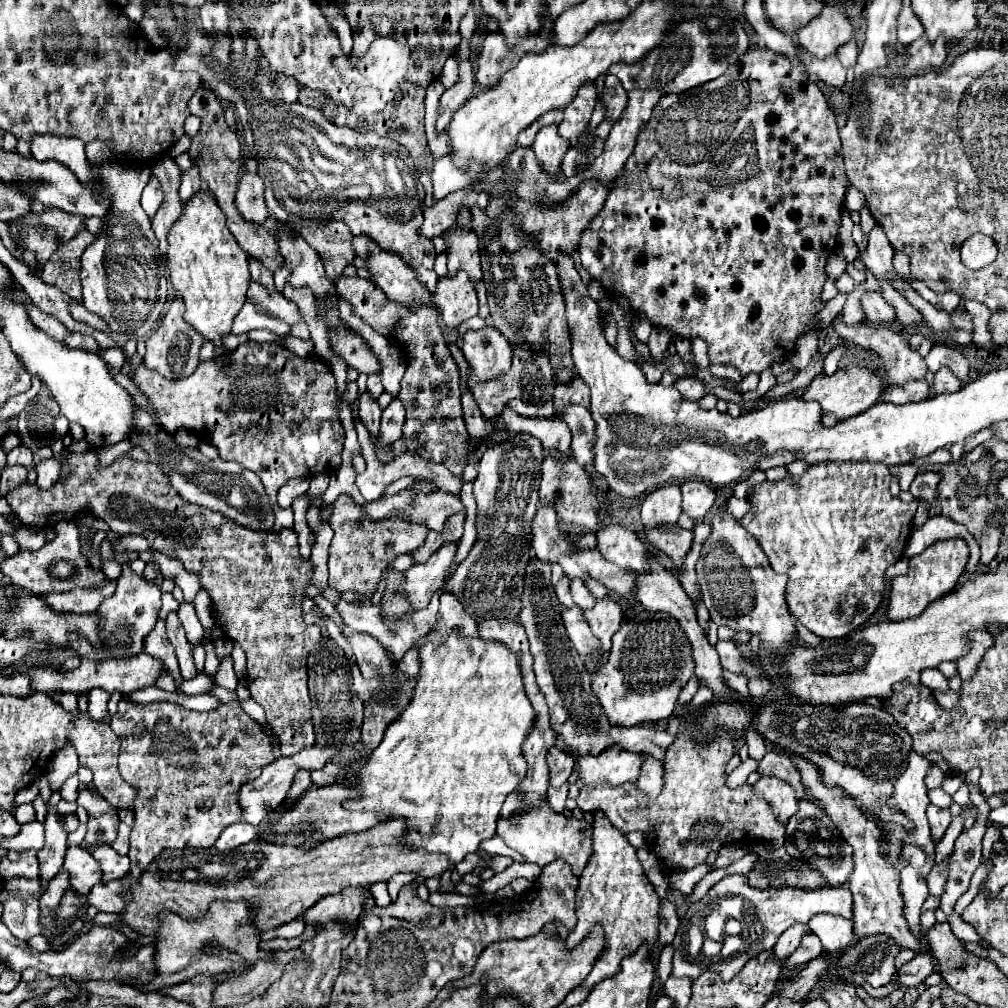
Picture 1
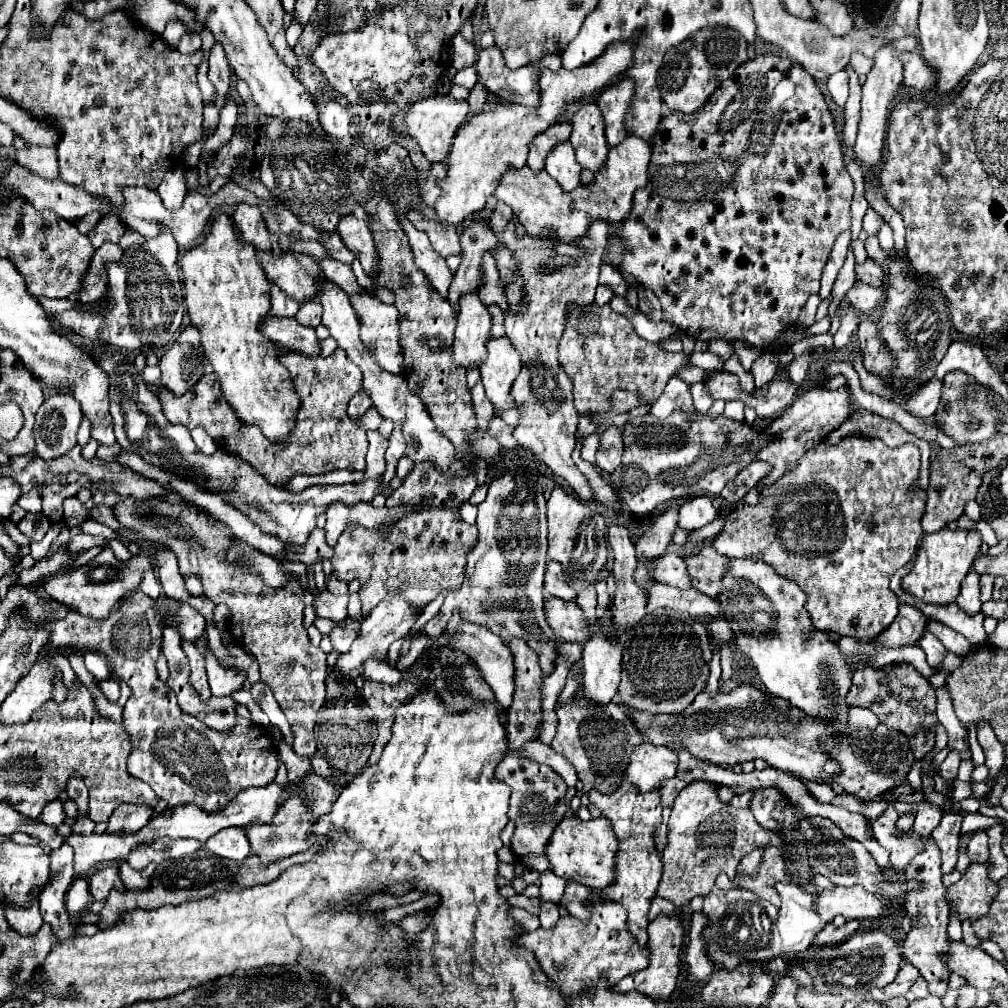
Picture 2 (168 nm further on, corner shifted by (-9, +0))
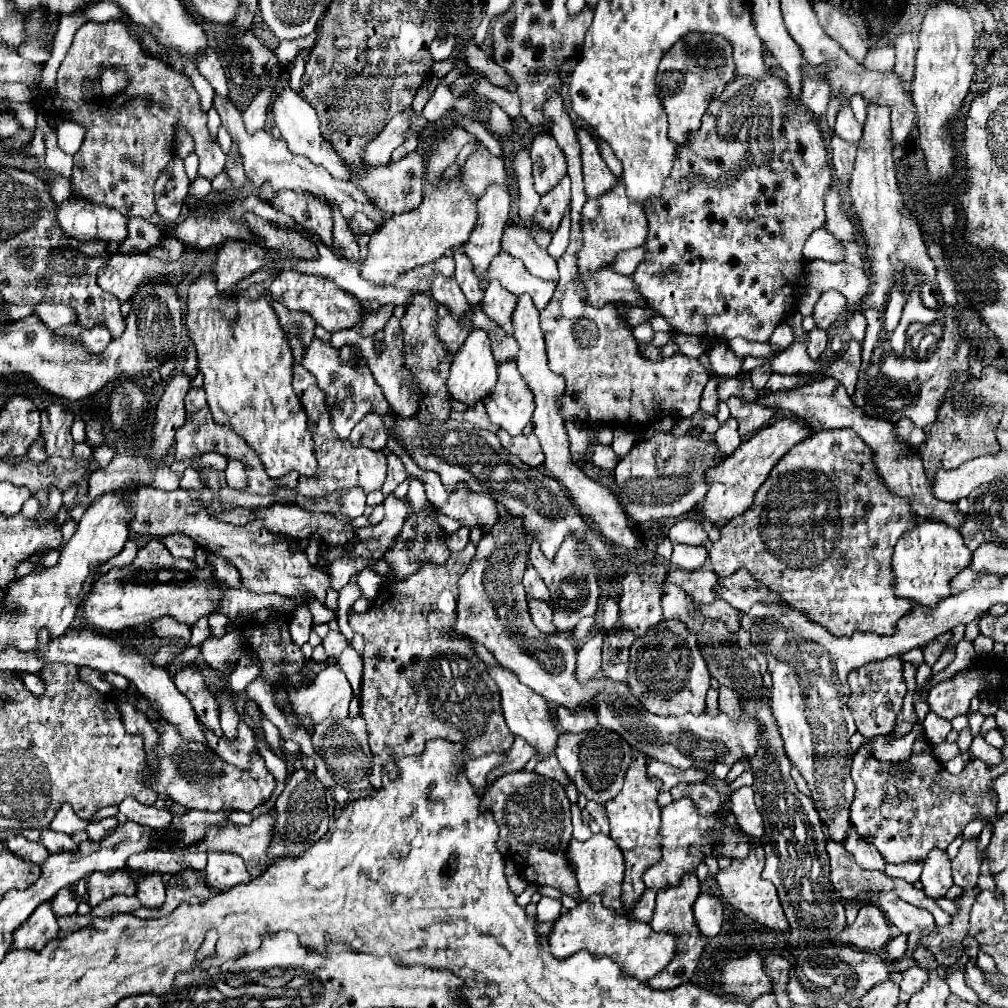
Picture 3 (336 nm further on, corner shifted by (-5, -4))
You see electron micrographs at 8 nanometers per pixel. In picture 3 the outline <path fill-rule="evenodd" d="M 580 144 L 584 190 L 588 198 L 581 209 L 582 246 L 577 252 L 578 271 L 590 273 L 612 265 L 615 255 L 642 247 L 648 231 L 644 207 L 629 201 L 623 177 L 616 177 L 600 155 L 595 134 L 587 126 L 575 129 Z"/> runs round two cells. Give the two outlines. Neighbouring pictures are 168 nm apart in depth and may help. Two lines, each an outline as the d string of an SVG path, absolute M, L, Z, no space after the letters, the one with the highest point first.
M587 126L575 129L580 144L584 190L587 197L601 196L613 188L616 176L600 155L595 134Z
M616 177L613 188L601 196L586 198L580 218L582 246L576 255L580 273L595 272L610 267L616 254L642 247L645 243L648 225L644 207L629 201L623 177Z

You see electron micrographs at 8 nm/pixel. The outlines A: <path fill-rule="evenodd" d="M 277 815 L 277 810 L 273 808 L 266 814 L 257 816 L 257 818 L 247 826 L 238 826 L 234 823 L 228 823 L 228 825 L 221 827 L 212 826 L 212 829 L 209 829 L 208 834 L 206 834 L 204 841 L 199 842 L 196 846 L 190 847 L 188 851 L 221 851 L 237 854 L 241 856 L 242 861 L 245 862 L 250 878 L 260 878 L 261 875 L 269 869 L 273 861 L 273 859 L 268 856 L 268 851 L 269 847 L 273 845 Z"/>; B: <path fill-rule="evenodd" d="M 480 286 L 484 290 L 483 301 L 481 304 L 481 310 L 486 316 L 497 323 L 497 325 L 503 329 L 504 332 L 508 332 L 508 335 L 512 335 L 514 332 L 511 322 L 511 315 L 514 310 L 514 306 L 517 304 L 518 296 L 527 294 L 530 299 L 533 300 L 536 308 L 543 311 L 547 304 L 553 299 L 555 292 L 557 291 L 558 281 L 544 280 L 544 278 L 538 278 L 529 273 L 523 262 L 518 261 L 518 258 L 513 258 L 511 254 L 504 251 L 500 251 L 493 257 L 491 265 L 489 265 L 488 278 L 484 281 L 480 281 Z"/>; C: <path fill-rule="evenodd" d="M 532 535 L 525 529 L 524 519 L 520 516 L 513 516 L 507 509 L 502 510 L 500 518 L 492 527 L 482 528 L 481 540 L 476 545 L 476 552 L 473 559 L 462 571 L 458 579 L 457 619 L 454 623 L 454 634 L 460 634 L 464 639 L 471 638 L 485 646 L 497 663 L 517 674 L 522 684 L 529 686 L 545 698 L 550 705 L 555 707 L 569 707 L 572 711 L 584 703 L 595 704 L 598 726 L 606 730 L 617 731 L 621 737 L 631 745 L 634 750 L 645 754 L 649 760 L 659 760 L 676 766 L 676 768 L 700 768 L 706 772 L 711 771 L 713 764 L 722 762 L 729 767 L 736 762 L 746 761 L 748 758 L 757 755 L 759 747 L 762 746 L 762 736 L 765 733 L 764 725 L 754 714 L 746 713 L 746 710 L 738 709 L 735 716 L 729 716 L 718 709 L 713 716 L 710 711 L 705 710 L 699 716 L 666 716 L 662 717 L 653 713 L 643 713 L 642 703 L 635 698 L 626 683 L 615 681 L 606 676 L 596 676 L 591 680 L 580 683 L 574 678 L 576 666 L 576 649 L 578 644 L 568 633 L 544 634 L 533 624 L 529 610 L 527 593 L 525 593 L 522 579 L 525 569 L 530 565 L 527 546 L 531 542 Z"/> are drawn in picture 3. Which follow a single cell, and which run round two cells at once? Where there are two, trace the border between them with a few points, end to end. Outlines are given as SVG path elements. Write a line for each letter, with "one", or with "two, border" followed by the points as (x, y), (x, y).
A: one
B: two, border (483, 289), (491, 279), (496, 279), (517, 297)
C: one

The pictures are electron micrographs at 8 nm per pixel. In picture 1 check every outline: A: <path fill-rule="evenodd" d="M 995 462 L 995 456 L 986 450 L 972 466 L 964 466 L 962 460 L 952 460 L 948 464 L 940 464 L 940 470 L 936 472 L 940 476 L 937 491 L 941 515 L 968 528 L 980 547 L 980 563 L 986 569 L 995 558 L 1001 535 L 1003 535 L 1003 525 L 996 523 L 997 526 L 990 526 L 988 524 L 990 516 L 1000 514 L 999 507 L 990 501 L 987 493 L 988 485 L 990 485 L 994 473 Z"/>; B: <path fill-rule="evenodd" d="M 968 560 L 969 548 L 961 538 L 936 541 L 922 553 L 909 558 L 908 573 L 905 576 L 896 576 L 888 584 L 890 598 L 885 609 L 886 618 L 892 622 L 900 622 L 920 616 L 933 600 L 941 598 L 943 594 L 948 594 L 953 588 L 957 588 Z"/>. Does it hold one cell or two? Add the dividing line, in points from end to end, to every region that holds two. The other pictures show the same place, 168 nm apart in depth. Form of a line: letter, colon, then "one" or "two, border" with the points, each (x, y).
A: one
B: one

